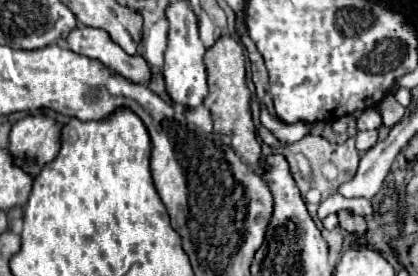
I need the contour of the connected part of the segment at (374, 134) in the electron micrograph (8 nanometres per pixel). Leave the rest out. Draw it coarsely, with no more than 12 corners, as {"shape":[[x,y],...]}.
{"shape":[[378,130],[356,134],[360,152],[370,150],[378,140]]}

